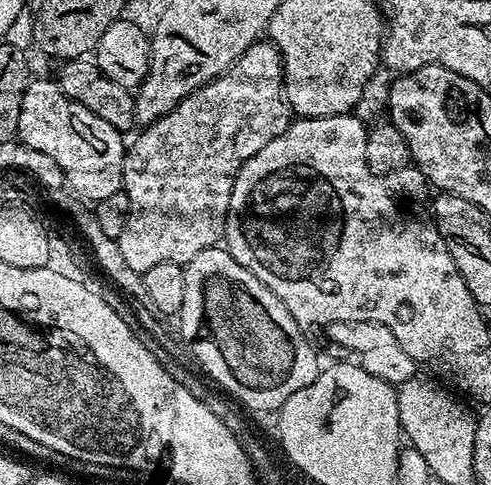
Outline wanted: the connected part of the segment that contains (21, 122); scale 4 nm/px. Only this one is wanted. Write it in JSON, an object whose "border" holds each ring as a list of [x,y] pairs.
{"border":[[[48,78],[29,81],[22,96],[16,133],[19,141],[54,159],[54,164],[62,168],[67,189],[72,189],[77,199],[95,204],[122,190],[126,142],[120,139],[121,131],[106,124],[102,116],[94,116],[90,108],[70,100],[59,81],[51,82]]]}

